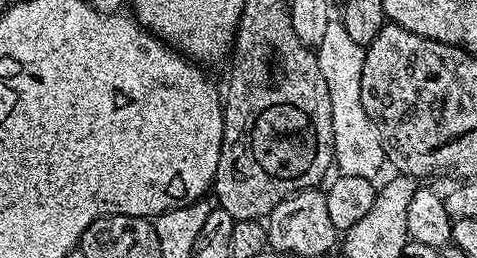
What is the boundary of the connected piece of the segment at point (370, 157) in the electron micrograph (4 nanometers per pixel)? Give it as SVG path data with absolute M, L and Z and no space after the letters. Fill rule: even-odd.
M330 21L323 41L315 49L319 69L327 80L327 93L331 93L331 129L333 130L333 161L336 170L347 177L363 177L376 180L381 166L386 166L387 152L379 129L367 117L363 109L363 61L365 48L349 36L339 21Z

